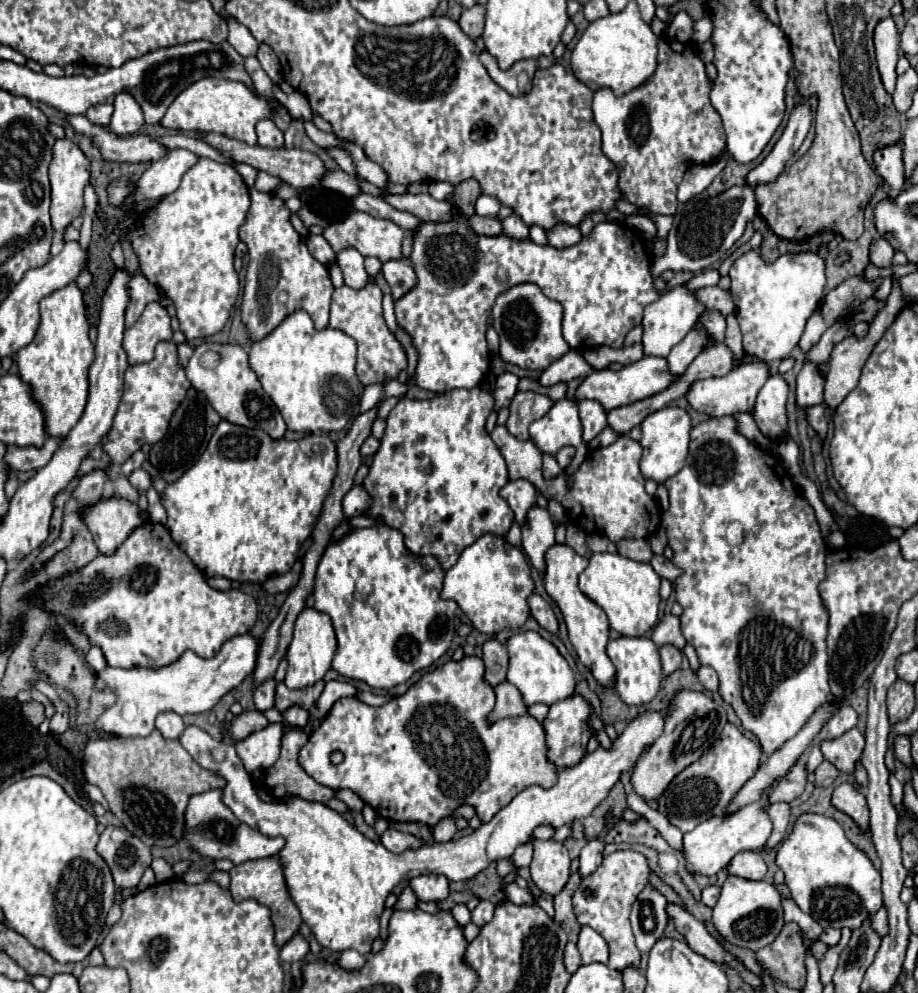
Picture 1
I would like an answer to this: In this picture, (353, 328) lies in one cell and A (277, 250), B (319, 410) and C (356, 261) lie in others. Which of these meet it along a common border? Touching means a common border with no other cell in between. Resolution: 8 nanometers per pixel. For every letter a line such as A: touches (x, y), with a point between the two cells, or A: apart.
A: touches (329, 307)
B: touches (356, 351)
C: touches (356, 289)

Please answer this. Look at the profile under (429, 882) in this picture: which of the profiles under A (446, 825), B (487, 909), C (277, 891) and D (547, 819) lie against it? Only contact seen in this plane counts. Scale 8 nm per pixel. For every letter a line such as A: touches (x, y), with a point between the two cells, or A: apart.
A: apart
B: apart
C: apart
D: touches (430, 873)

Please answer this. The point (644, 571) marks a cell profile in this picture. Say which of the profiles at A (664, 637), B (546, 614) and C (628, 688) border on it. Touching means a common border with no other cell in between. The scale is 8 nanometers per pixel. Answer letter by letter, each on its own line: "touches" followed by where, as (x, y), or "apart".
A: touches (655, 625)
B: apart
C: touches (634, 636)

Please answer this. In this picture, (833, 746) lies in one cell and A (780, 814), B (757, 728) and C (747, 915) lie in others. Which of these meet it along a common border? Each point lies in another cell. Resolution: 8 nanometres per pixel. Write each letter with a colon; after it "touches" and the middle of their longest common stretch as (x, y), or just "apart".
A: apart
B: apart
C: apart

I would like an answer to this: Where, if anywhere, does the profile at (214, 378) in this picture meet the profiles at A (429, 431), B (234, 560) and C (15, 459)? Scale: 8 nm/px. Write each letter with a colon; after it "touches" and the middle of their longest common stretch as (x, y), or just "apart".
A: apart
B: touches (252, 427)
C: apart

